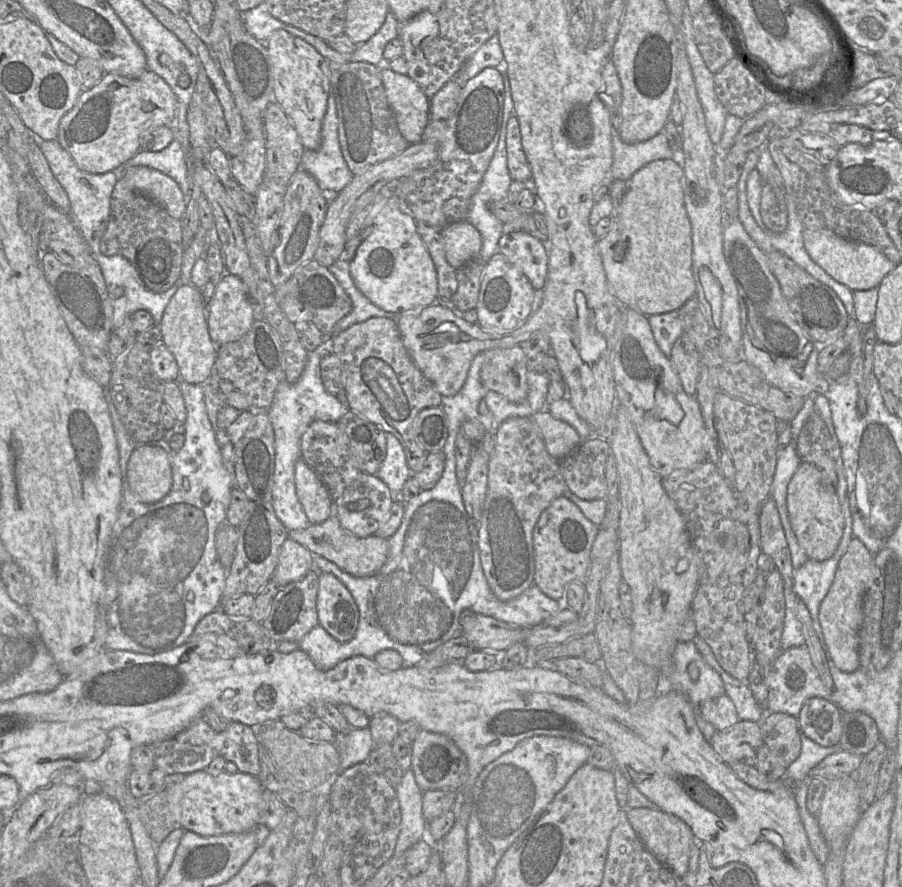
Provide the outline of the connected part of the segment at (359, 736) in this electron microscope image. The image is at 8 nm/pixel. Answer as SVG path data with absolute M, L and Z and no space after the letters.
M352 728L347 734L337 734L333 742L340 754L338 773L349 767L367 762L370 752L374 749L371 731L366 728Z

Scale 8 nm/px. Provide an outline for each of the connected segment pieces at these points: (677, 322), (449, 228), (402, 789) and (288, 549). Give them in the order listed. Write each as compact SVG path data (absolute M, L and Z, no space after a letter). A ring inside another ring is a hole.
M678 310L647 316L654 339L667 357L673 344L683 334L683 323Z
M467 220L453 222L441 229L446 259L456 270L479 257L482 239L479 231Z
M412 769L404 772L396 793L400 804L401 824L394 857L403 855L427 831L427 821L423 815L423 791L417 784Z
M287 538L280 548L272 579L278 587L302 579L314 567L313 554L302 544Z

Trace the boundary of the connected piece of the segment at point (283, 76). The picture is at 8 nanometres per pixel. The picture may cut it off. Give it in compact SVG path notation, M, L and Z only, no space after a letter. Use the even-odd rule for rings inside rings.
M278 29L265 42L268 50L275 101L291 120L305 149L320 147L321 128L330 93L329 60L308 42Z

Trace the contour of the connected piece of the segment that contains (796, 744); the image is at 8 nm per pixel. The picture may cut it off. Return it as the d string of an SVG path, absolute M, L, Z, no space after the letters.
M782 712L766 713L760 724L764 744L788 768L801 751L797 717Z

